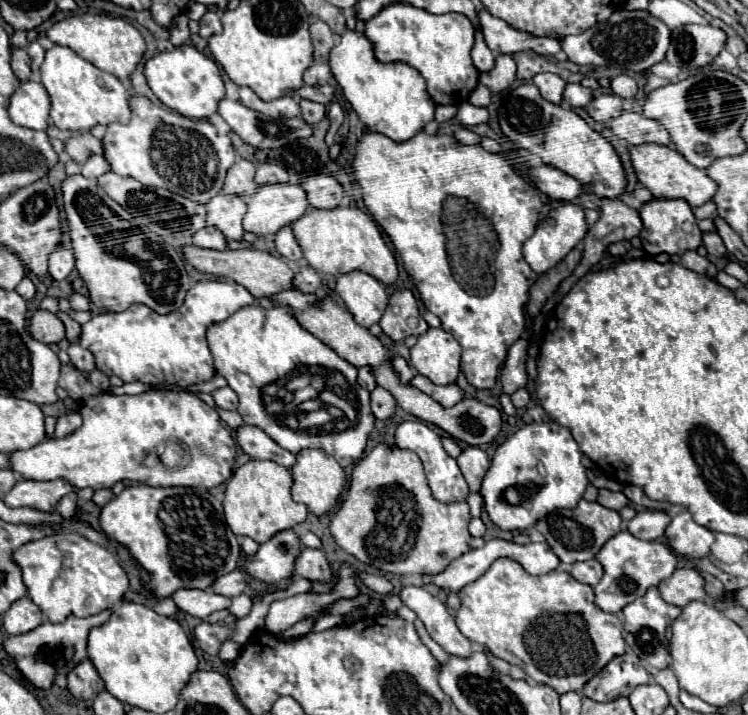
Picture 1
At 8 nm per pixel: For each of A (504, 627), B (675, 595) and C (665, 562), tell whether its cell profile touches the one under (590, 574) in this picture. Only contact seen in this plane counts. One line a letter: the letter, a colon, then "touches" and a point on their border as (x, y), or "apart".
A: touches (578, 580)
B: apart
C: touches (602, 569)

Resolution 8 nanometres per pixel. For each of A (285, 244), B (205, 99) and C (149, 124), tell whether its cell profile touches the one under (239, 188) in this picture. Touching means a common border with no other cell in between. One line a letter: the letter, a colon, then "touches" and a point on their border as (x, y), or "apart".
A: apart
B: apart
C: touches (226, 173)

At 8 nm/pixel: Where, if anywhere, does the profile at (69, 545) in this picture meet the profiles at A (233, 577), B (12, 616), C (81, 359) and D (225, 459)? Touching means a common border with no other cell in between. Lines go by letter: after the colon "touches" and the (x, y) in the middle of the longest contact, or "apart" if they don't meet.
A: apart
B: touches (36, 605)
C: apart
D: apart

